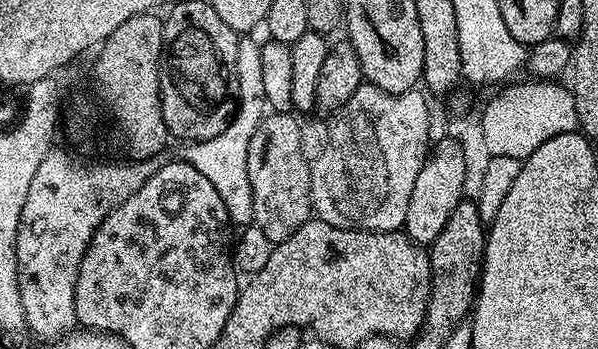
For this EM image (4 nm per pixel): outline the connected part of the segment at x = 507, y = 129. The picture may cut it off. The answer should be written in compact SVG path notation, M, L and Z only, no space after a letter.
M534 80L529 85L526 82L518 86L508 84L497 98L492 98L488 103L483 103L481 124L483 139L491 156L514 156L525 159L530 153L528 146L528 110L536 110L536 126L545 130L545 135L566 134L573 129L574 118L570 113L574 111L572 91L567 85L555 86L552 80Z

